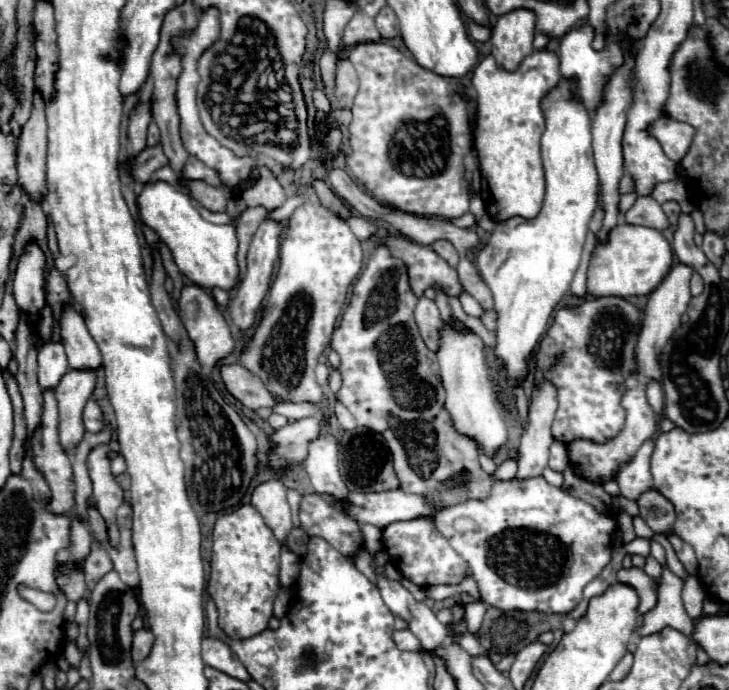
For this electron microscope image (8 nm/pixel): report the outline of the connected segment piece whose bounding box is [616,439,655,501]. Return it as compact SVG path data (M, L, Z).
M653 439L646 440L638 453L632 457L630 463L626 463L618 473L616 481L620 485L620 493L626 499L638 499L642 491L652 487L652 473L650 473L651 455L655 447Z

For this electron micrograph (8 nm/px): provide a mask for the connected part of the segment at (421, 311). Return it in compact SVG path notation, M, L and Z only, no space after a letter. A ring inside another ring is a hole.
M420 297L418 305L416 305L416 323L420 329L420 335L426 343L428 349L436 351L438 343L436 343L436 327L440 327L440 311L436 307L436 303L432 299Z

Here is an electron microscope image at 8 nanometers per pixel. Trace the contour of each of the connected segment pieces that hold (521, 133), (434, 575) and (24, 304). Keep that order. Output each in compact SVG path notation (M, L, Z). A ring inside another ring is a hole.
M534 51L528 55L514 73L496 67L492 57L480 59L474 67L472 85L476 89L476 127L474 127L474 145L480 161L482 173L482 201L486 203L486 211L494 217L494 221L504 221L514 215L532 219L538 215L544 201L544 167L540 159L540 137L546 129L546 117L542 111L542 99L560 83L560 59L552 51Z
M412 521L412 523L392 523L382 529L382 541L390 555L390 563L402 571L412 583L422 587L438 583L460 583L468 565L464 559L450 547L450 543L432 527L430 521Z
M32 239L26 243L22 255L18 257L18 267L16 267L16 275L14 275L14 297L16 303L22 311L28 313L30 319L36 319L40 309L46 303L46 277L48 277L48 269L46 269L46 255L40 249L40 245Z

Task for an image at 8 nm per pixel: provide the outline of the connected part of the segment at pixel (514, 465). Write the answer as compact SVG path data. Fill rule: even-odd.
M508 457L496 467L492 479L494 481L510 481L516 477L516 471L518 471L518 457Z

